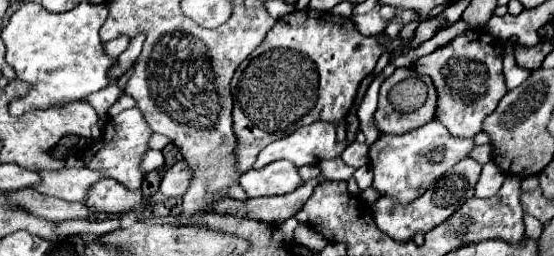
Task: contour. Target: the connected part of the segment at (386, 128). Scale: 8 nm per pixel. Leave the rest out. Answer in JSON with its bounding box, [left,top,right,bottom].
[373,68,435,134]

